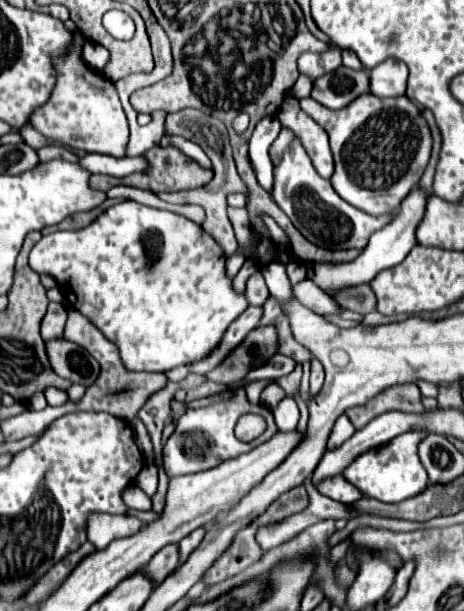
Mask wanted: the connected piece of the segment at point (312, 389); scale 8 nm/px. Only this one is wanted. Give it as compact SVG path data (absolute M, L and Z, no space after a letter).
M313 359L311 361L311 383L309 383L309 395L311 397L315 397L315 393L319 393L319 389L323 387L323 377L325 377L323 365L317 359Z

